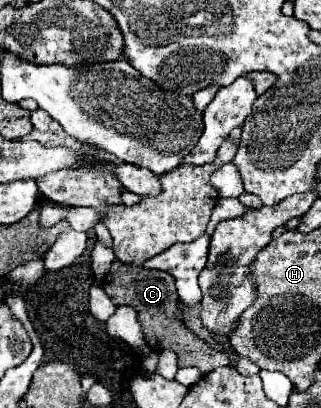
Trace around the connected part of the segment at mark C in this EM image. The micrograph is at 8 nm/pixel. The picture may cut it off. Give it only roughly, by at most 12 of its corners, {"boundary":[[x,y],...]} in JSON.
{"boundary":[[114,261],[104,291],[136,309],[146,345],[206,375],[232,365],[174,317],[172,275]]}

